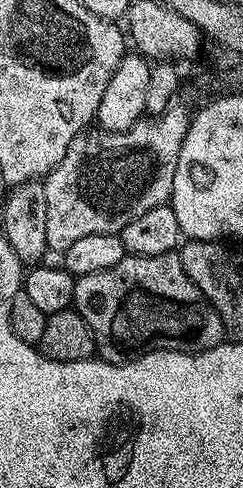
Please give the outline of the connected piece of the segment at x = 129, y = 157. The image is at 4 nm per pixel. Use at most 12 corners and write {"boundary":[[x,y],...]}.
{"boundary":[[190,113],[89,127],[43,178],[46,243],[118,233],[174,187]]}

